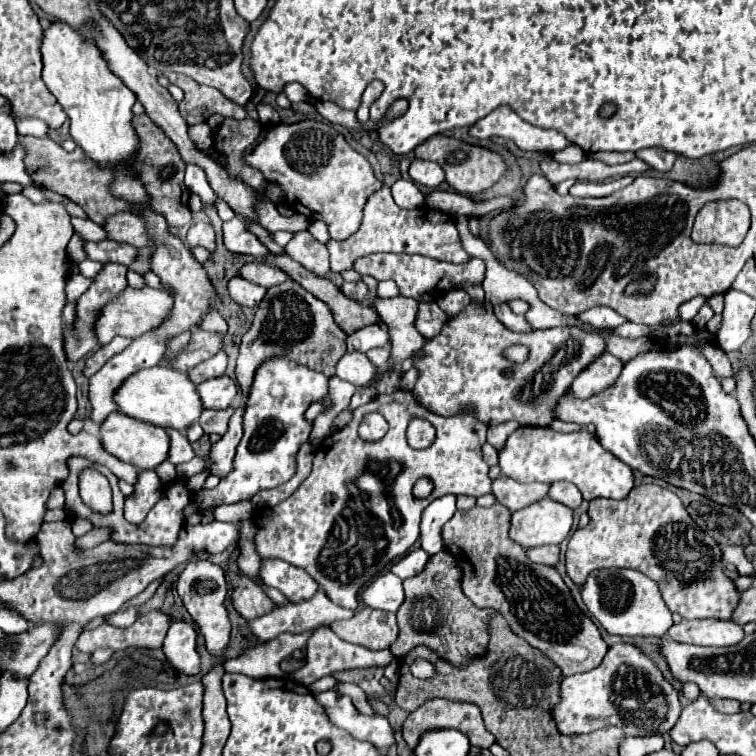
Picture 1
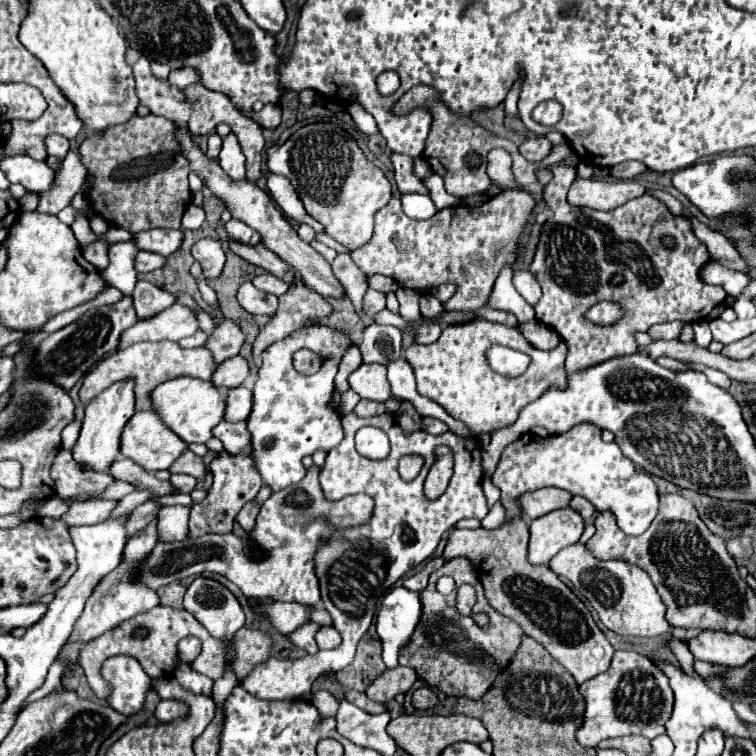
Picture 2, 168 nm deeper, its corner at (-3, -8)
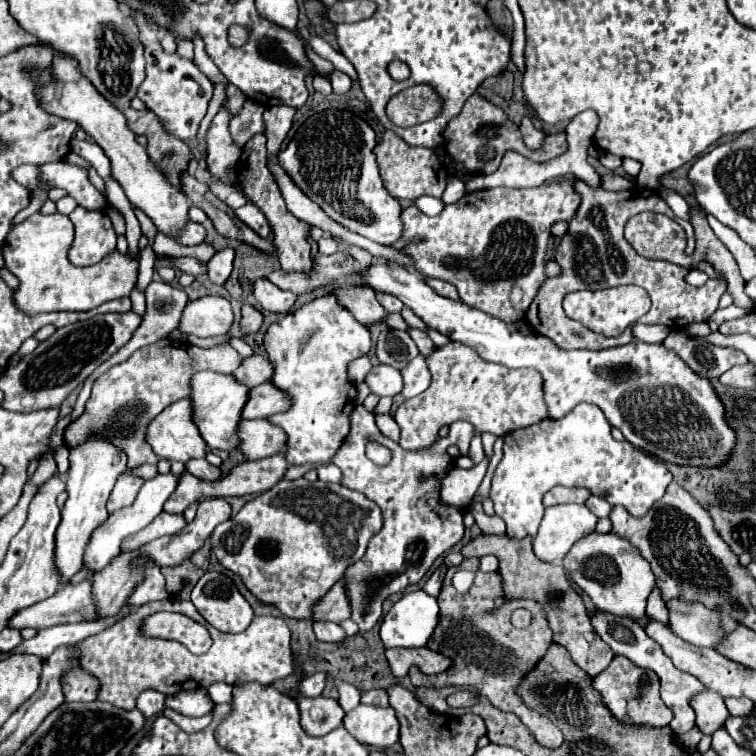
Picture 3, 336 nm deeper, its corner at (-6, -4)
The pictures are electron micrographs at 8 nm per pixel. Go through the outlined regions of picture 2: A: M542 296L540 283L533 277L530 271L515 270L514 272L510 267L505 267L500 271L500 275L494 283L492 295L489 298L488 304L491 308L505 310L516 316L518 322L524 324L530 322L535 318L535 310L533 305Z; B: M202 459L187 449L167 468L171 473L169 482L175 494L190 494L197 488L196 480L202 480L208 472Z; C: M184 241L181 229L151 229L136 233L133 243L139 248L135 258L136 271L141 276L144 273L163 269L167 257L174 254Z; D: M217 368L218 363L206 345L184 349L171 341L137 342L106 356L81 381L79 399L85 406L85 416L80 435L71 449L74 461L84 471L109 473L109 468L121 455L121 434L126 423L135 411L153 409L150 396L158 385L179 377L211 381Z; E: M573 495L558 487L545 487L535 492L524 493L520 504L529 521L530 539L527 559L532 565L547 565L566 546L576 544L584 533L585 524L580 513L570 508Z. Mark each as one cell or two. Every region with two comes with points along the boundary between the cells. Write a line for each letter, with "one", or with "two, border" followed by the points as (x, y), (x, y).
A: two, border (513, 272), (513, 286), (532, 305)
B: two, border (171, 474), (187, 473), (197, 479)
C: two, border (139, 250), (153, 251), (166, 257)
D: two, border (85, 407), (111, 383), (131, 379), (133, 381), (135, 410)
E: two, border (568, 507), (559, 507), (529, 521)

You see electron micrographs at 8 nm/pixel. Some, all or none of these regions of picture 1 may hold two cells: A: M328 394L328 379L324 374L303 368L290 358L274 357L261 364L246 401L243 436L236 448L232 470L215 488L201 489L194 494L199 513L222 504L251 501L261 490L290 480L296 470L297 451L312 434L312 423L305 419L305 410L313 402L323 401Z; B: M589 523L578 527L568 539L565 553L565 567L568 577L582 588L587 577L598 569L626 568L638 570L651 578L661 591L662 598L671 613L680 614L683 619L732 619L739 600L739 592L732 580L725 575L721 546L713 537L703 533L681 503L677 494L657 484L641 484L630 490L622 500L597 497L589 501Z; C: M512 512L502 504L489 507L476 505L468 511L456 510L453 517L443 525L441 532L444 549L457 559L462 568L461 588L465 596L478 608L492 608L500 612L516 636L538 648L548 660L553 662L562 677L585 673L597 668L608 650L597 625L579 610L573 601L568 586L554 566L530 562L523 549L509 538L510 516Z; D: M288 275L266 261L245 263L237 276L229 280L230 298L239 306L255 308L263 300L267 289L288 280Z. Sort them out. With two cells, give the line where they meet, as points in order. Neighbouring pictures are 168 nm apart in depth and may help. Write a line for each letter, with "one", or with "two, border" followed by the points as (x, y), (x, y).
A: one
B: one
C: one
D: two, border (237, 275), (262, 285), (266, 289)

